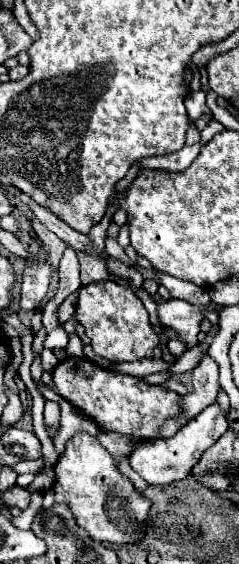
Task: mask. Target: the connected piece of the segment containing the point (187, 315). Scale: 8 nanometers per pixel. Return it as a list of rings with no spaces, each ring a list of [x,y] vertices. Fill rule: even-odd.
[[[168,300],[158,304],[158,318],[162,320],[164,326],[172,328],[180,340],[192,348],[198,344],[198,332],[200,324],[206,318],[206,312],[216,312],[220,310],[218,304],[208,304],[208,306],[194,306],[184,300]]]

